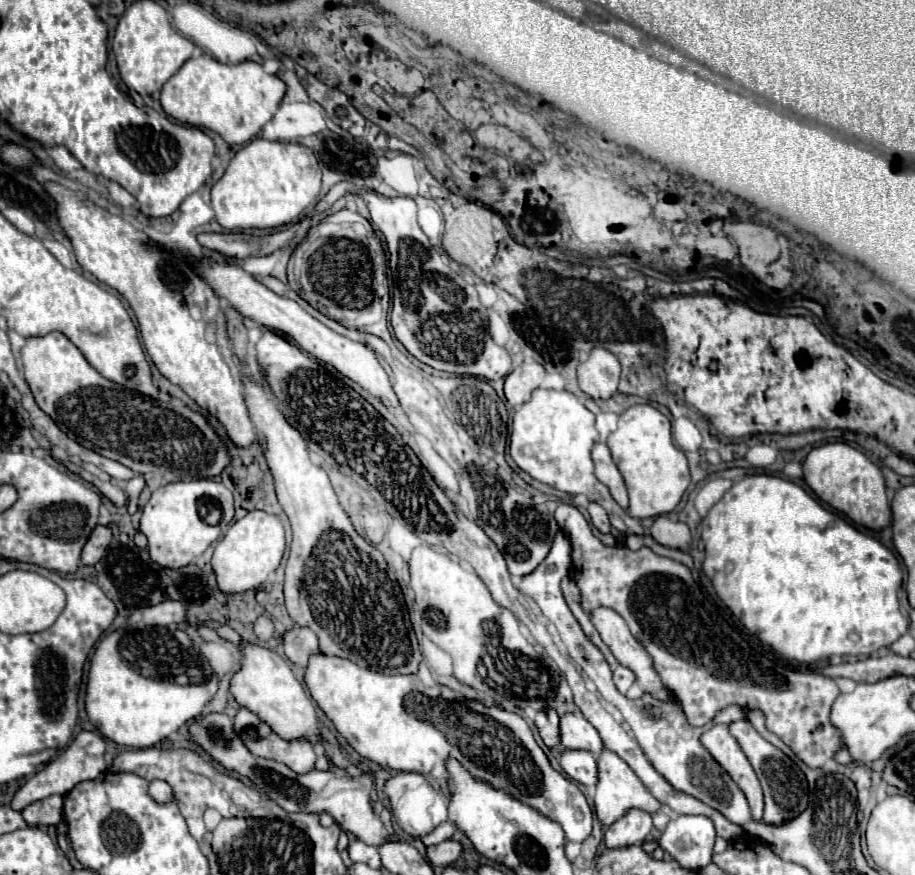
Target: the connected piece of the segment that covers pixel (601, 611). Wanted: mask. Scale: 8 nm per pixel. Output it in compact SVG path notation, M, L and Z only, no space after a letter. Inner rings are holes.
M595 608L591 610L591 622L601 634L603 642L611 648L613 656L619 664L631 668L637 676L637 684L643 692L651 692L659 700L669 698L669 690L663 686L661 678L655 674L651 666L651 658L645 648L633 638L627 628L627 622L611 608Z

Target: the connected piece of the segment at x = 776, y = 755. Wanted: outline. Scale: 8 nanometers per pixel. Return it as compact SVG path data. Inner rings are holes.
M743 718L743 720L737 720L737 722L729 724L729 732L731 732L731 736L735 736L737 744L741 746L741 750L749 758L749 762L751 762L751 766L753 766L753 770L755 770L761 786L763 786L763 794L765 794L765 814L763 814L763 820L767 824L779 824L779 822L795 818L799 812L803 812L807 808L807 802L809 802L809 790L807 790L805 774L801 778L801 768L787 754L783 754L773 744L769 744L751 726L749 720Z

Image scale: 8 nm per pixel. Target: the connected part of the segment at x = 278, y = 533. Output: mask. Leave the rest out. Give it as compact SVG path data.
M261 510L249 512L245 518L237 520L227 530L223 540L215 546L211 566L217 576L219 590L225 594L233 594L233 592L245 592L245 590L263 586L263 582L267 582L267 578L281 564L283 552L285 552L283 524L267 512L261 512Z

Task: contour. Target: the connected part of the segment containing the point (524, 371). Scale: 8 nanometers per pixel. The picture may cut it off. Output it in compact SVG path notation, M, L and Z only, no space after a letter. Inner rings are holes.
M525 362L505 378L505 396L511 406L521 406L531 400L533 390L541 386L545 368L539 362Z

